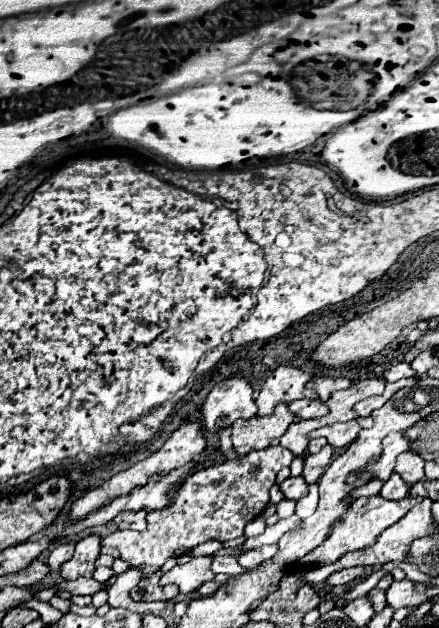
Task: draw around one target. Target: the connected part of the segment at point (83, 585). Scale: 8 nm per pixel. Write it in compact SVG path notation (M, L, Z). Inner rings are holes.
M75 579L75 581L63 581L57 585L61 591L69 591L71 595L95 595L105 589L105 583L99 583L95 579Z

